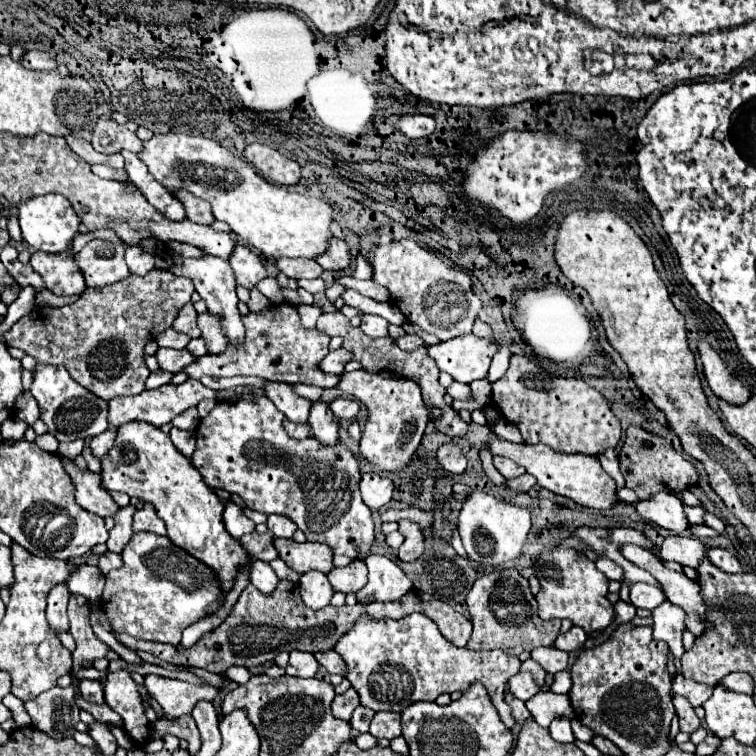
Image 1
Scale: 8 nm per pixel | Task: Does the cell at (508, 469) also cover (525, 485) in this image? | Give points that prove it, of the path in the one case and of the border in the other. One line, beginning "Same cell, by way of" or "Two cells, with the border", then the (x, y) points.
Two cells, with the border (506, 480), (511, 480), (523, 476), (526, 473)

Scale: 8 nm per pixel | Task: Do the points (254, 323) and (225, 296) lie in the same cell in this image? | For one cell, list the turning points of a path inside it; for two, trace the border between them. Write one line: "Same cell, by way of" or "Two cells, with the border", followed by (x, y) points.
Two cells, with the border (229, 345), (240, 344), (241, 341), (244, 339), (245, 328), (241, 316)

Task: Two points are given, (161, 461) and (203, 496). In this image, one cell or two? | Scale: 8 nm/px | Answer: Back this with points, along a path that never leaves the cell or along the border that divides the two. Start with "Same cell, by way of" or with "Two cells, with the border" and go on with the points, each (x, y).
Same cell, by way of (166, 466)

